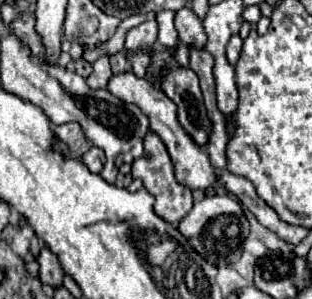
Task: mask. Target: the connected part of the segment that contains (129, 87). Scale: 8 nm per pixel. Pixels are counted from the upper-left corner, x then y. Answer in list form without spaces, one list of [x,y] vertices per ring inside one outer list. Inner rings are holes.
[[[119,73],[119,75],[113,75],[109,79],[107,89],[115,97],[123,99],[125,103],[137,105],[149,117],[151,129],[163,139],[163,143],[169,149],[169,155],[171,155],[171,161],[173,161],[173,169],[175,169],[175,179],[179,183],[183,183],[189,189],[201,189],[201,191],[211,191],[211,189],[217,187],[219,177],[217,177],[215,169],[211,167],[211,163],[207,159],[207,153],[183,131],[183,127],[181,127],[181,123],[177,119],[177,107],[175,107],[175,103],[159,87],[151,85],[147,79],[135,77],[133,73]]]

